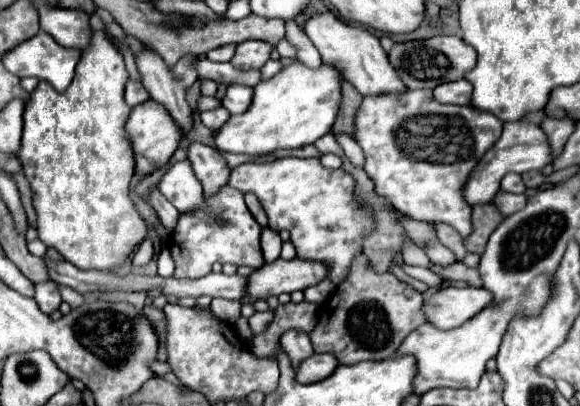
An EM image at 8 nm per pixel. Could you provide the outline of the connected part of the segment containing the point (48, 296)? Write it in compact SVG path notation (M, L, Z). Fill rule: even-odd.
M51 280L35 284L35 300L37 300L39 308L41 308L45 314L51 314L51 312L57 310L59 304L61 304L59 284L55 284L55 282L51 282Z

